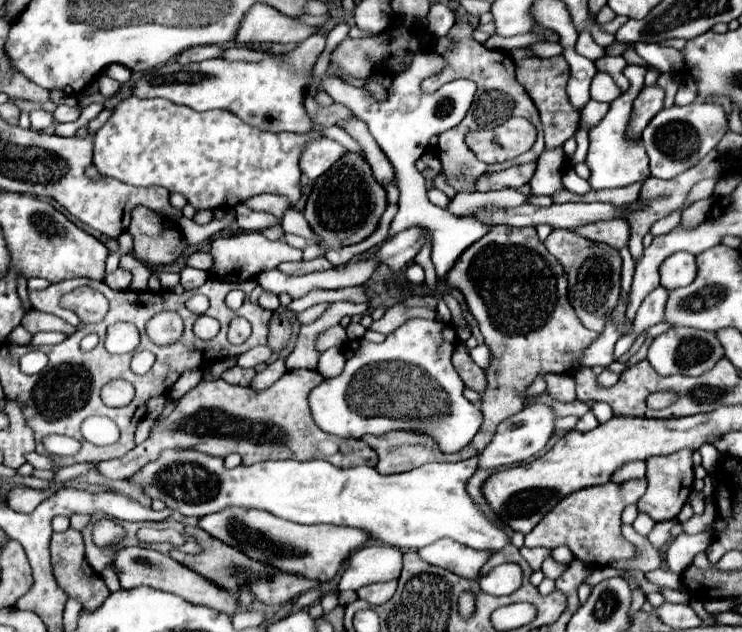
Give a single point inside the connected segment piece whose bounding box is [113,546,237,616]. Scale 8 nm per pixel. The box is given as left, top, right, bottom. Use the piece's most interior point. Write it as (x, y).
(136, 566)

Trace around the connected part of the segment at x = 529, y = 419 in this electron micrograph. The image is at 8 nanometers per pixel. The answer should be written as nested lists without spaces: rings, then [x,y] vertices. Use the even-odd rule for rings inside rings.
[[[535,404],[525,406],[519,414],[503,420],[497,426],[497,432],[491,440],[491,444],[479,454],[479,468],[499,468],[499,466],[511,466],[515,462],[525,462],[533,458],[537,452],[545,448],[551,434],[555,432],[555,410],[547,404]]]

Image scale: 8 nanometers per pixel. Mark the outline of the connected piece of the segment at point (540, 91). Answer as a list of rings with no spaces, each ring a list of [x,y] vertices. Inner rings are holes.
[[[563,55],[551,58],[529,57],[516,63],[516,79],[527,90],[527,94],[533,98],[543,126],[545,126],[545,150],[553,150],[563,146],[565,140],[569,140],[577,126],[579,126],[579,110],[569,102],[569,96],[565,92],[569,82],[569,64],[565,62]]]

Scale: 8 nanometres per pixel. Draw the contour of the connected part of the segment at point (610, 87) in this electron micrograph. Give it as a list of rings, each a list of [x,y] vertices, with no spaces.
[[[605,72],[595,74],[595,78],[591,82],[591,100],[613,102],[619,94],[621,94],[621,90],[615,86],[615,82],[609,74],[605,74]]]

